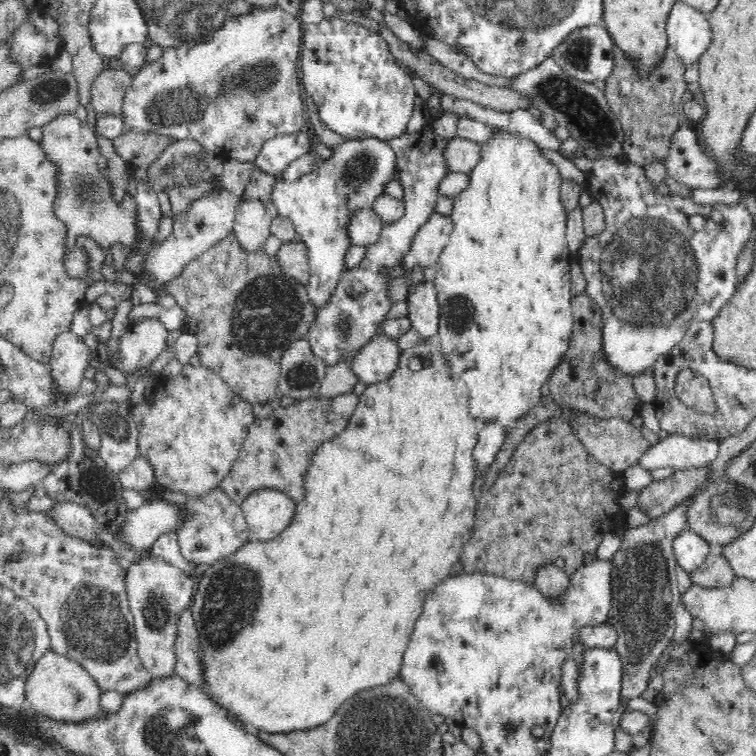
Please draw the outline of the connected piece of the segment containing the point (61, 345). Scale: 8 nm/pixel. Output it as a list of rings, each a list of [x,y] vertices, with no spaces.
[[[62,332],[52,344],[49,360],[57,390],[65,394],[78,392],[92,357],[92,350],[74,332]]]

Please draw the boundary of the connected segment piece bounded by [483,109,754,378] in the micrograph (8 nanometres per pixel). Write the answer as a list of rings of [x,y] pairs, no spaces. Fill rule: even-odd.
[[[486,109],[486,118],[484,124],[490,125],[491,127],[499,126],[502,130],[510,130],[513,134],[527,136],[530,140],[533,140],[540,147],[546,151],[554,151],[574,164],[576,169],[584,175],[587,185],[585,191],[590,194],[591,200],[598,200],[598,204],[604,209],[604,230],[601,230],[600,234],[594,234],[591,237],[587,237],[583,242],[582,248],[579,250],[578,262],[582,268],[583,276],[586,279],[587,286],[585,293],[588,295],[595,304],[600,308],[600,319],[602,322],[602,354],[604,354],[604,360],[608,363],[608,366],[612,367],[616,373],[622,373],[630,378],[634,378],[643,372],[649,371],[655,365],[657,358],[666,352],[668,352],[675,344],[681,342],[686,331],[692,322],[709,322],[712,321],[714,316],[718,314],[718,310],[722,309],[722,306],[735,294],[738,288],[738,262],[740,253],[744,252],[744,247],[747,242],[752,238],[754,232],[752,219],[753,215],[741,202],[738,204],[727,205],[718,203],[714,204],[698,204],[690,199],[690,197],[680,197],[675,193],[660,194],[660,188],[654,186],[654,182],[646,176],[644,167],[638,166],[628,161],[624,156],[612,156],[612,158],[588,158],[587,156],[581,156],[580,158],[574,158],[573,153],[560,154],[562,152],[562,141],[558,140],[554,136],[554,131],[542,125],[538,118],[532,112],[527,109],[518,109],[515,111],[502,112],[499,110]],[[720,209],[722,216],[720,220],[714,220],[712,218],[712,212]],[[694,214],[700,214],[704,216],[704,226],[701,230],[694,230],[690,227],[690,216]]]

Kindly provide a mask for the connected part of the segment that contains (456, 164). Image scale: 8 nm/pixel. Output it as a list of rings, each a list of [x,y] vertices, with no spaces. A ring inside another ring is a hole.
[[[458,136],[447,141],[442,150],[446,163],[446,174],[451,172],[468,173],[476,162],[480,162],[480,144]]]

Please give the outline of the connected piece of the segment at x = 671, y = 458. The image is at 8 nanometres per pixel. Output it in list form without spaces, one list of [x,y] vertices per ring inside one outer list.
[[[682,433],[660,437],[657,444],[650,444],[646,452],[637,460],[644,470],[673,468],[682,470],[700,468],[711,464],[716,458],[718,444],[712,440],[685,437]]]

